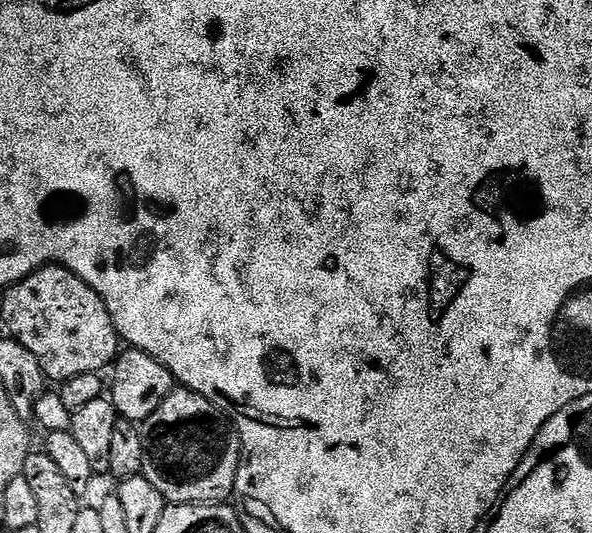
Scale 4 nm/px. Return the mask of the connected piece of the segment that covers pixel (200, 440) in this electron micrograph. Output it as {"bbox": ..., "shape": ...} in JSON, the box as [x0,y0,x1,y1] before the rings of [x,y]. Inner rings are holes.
{"bbox":[140,387,242,505],"shape":[[[175,387],[168,398],[156,406],[156,414],[141,421],[140,431],[146,447],[144,475],[156,490],[160,490],[160,494],[164,494],[167,505],[212,504],[229,501],[234,496],[238,464],[242,461],[242,439],[234,428],[234,421],[208,398],[190,388]]]}

